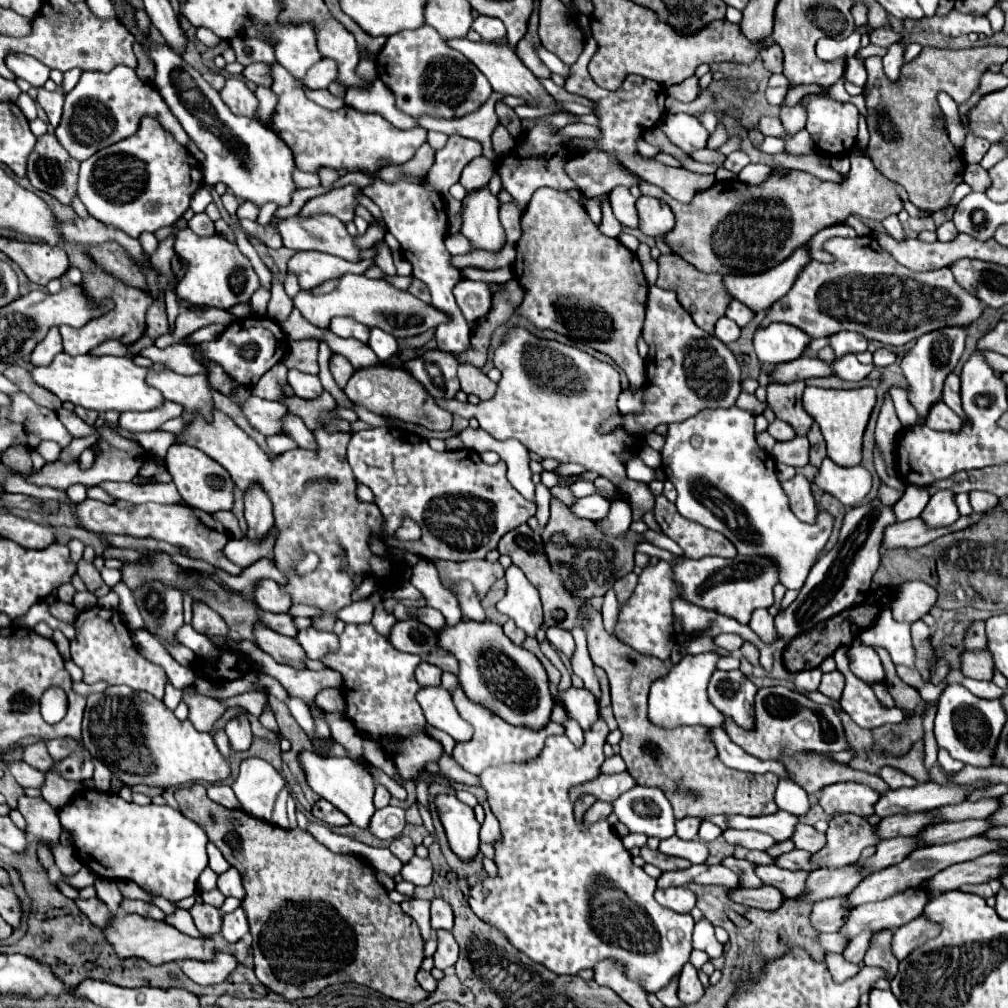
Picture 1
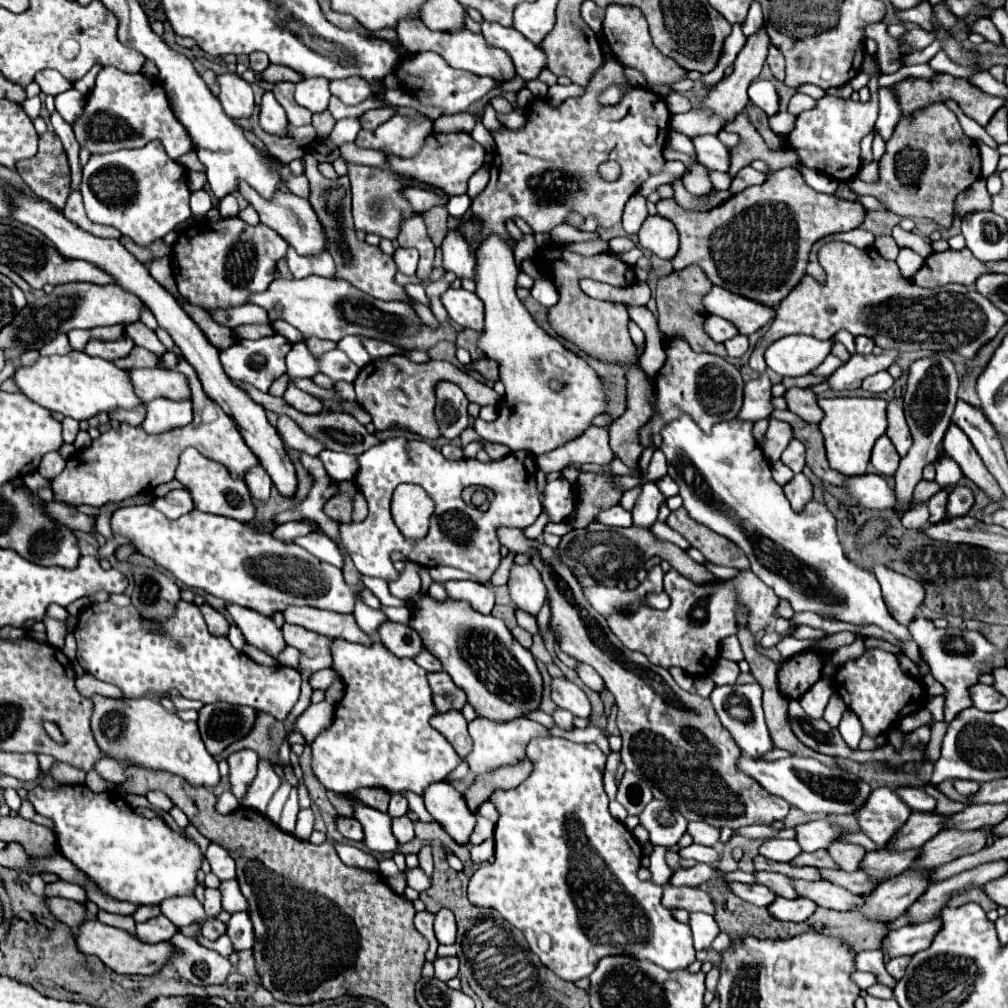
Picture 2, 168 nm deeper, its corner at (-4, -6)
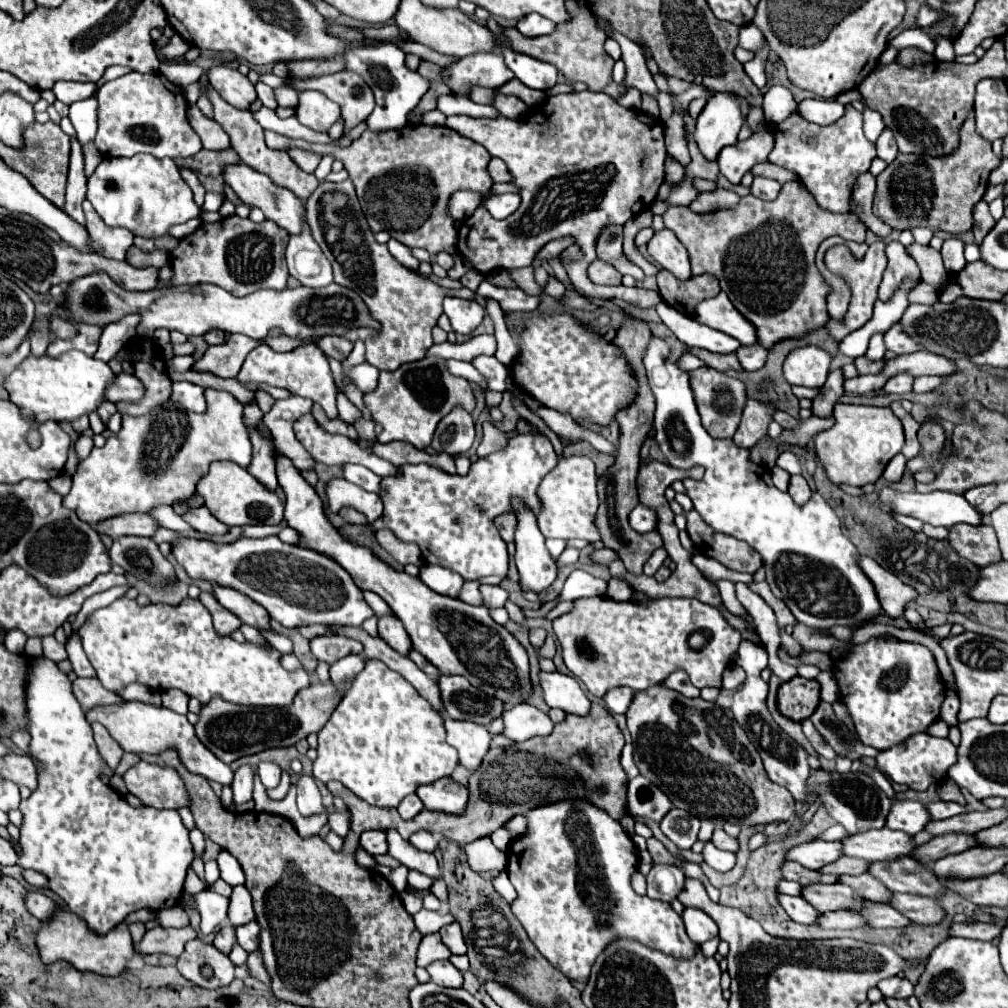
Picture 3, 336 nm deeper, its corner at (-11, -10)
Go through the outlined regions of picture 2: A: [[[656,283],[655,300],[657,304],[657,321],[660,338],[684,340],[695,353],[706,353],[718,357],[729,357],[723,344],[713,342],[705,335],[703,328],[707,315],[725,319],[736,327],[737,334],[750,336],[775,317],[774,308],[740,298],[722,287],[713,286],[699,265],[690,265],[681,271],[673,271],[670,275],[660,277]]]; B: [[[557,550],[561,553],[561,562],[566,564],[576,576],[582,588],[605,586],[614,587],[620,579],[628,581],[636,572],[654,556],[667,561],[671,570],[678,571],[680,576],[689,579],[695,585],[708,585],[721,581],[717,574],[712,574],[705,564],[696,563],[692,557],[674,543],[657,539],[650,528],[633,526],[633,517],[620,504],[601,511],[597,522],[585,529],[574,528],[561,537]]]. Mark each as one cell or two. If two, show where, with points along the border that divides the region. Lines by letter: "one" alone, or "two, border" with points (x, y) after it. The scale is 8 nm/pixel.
A: two, border (712, 285), (702, 298), (702, 306), (707, 314)
B: two, border (596, 522), (601, 522), (607, 526), (632, 526)

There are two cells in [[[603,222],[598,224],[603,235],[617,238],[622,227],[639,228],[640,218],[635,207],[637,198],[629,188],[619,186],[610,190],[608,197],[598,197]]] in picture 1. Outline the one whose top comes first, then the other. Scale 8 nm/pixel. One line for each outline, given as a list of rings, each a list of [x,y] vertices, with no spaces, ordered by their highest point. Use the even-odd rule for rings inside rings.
[[[614,187],[608,194],[610,204],[616,219],[628,228],[639,228],[640,218],[635,207],[637,198],[630,193],[629,188]]]
[[[598,197],[599,206],[602,210],[603,222],[598,224],[601,233],[603,235],[617,238],[622,232],[623,225],[619,223],[614,215],[610,200],[608,197]]]

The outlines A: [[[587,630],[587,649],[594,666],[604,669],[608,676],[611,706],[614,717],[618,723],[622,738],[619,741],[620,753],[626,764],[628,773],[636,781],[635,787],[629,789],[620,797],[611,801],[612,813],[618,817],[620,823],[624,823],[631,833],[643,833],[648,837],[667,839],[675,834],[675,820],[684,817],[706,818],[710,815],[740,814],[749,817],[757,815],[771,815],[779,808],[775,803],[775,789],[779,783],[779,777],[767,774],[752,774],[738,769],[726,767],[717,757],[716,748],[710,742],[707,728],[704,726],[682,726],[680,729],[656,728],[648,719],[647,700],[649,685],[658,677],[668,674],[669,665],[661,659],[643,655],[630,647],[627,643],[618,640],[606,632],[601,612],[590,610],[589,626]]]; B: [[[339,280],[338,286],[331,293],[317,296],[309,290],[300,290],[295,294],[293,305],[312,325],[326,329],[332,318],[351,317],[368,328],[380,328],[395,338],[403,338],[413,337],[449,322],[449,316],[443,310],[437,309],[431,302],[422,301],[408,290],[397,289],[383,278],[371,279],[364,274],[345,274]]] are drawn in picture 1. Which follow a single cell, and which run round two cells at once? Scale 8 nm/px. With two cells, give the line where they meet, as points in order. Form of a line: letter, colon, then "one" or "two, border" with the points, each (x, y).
A: two, border (636, 784), (657, 786), (667, 798), (675, 819)
B: one

